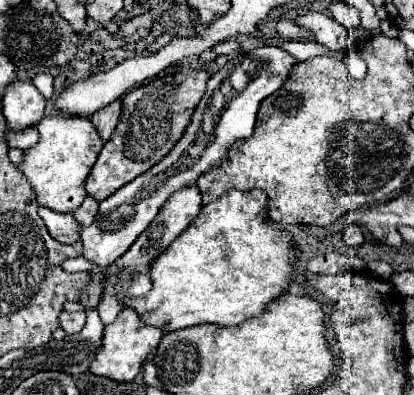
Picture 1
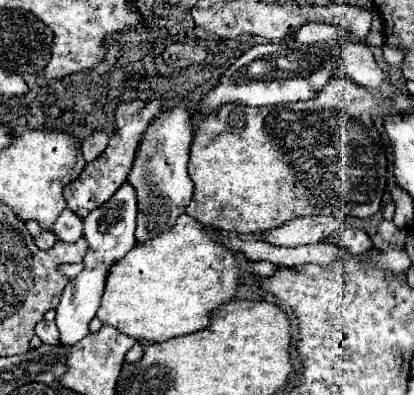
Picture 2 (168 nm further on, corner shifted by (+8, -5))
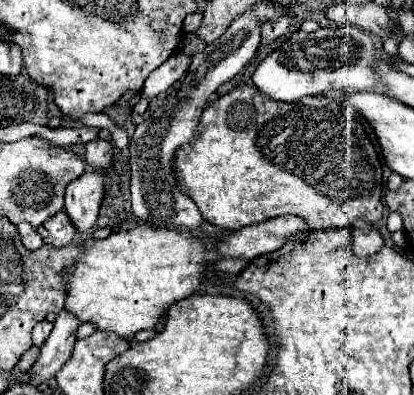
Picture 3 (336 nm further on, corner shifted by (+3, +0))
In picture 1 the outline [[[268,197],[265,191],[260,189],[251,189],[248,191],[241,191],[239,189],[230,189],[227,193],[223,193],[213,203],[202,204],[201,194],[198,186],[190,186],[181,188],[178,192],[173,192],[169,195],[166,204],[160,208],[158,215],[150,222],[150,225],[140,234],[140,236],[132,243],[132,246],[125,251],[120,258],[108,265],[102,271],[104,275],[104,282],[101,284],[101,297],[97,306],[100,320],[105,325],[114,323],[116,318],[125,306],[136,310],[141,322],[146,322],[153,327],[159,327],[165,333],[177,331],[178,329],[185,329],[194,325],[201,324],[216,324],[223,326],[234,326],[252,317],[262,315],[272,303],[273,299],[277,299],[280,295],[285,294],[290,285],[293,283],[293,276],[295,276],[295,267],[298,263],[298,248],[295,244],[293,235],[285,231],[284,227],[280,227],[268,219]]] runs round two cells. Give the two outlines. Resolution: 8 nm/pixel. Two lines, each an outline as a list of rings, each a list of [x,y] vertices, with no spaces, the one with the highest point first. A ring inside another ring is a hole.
[[[198,186],[185,187],[178,192],[173,192],[172,195],[169,195],[166,204],[160,208],[155,219],[132,243],[132,246],[102,271],[105,280],[101,284],[101,297],[97,306],[101,322],[105,325],[114,323],[120,311],[124,309],[127,299],[147,295],[150,288],[152,288],[149,271],[152,268],[153,261],[156,261],[160,255],[164,254],[167,247],[190,227],[194,218],[198,216],[201,205],[203,205],[201,202]]]
[[[230,189],[227,193],[223,193],[213,203],[207,203],[207,205],[201,205],[198,216],[194,218],[194,221],[190,224],[190,227],[177,237],[173,243],[167,247],[164,254],[160,255],[156,261],[153,261],[152,268],[149,271],[149,275],[152,280],[152,288],[143,297],[137,297],[127,299],[125,306],[131,307],[132,310],[136,310],[141,322],[146,322],[153,327],[159,327],[160,330],[165,333],[177,331],[178,329],[185,329],[194,325],[201,324],[216,324],[223,326],[234,326],[252,317],[262,315],[269,307],[269,303],[272,303],[273,299],[277,299],[280,295],[285,294],[290,285],[293,283],[293,276],[295,276],[295,267],[298,263],[298,248],[295,244],[293,235],[285,231],[284,227],[280,227],[268,219],[268,197],[265,191],[260,189],[251,189],[248,191],[241,191],[239,189]]]

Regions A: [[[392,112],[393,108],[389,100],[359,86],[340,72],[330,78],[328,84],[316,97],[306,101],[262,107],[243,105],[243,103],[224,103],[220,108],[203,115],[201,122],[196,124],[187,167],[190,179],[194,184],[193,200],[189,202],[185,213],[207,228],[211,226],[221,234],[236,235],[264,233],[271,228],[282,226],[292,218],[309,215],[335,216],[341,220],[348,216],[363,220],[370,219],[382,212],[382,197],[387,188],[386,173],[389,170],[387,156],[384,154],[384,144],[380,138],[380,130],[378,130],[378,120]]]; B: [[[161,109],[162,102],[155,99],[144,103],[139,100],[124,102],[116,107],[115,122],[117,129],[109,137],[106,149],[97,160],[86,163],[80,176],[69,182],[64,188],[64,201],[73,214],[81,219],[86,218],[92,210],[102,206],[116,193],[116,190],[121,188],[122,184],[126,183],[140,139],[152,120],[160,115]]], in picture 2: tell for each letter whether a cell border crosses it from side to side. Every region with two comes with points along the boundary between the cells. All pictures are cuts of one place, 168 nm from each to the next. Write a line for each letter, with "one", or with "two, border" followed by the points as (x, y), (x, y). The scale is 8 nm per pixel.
A: one
B: one

